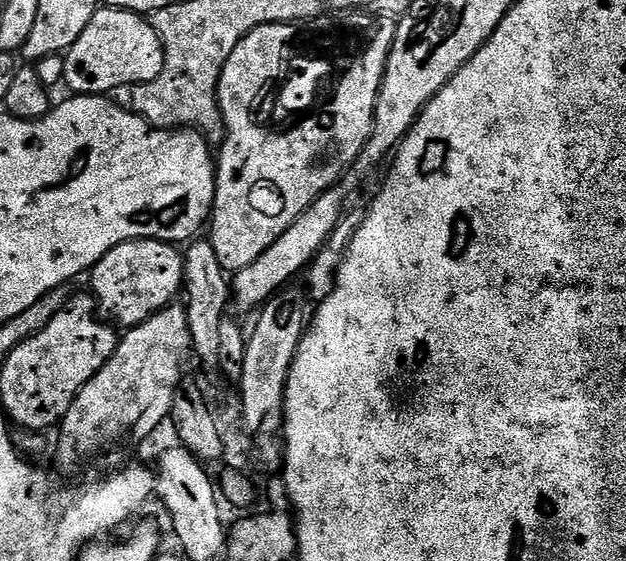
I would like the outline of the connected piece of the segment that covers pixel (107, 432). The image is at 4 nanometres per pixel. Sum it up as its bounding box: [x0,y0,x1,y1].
[57,305,192,467]

